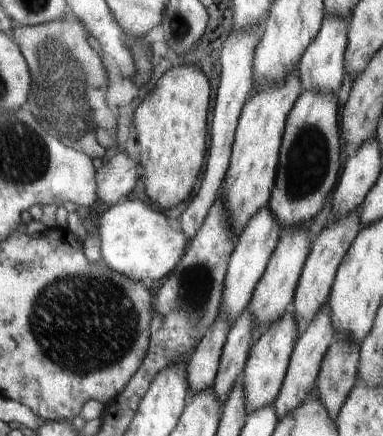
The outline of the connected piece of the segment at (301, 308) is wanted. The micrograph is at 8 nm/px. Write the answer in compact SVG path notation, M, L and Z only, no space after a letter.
M355 211L340 220L335 218L315 237L311 252L306 257L301 270L292 303L292 316L296 323L298 335L303 335L307 326L317 317L318 312L326 305L339 264L343 261L347 250L360 232L359 211Z

